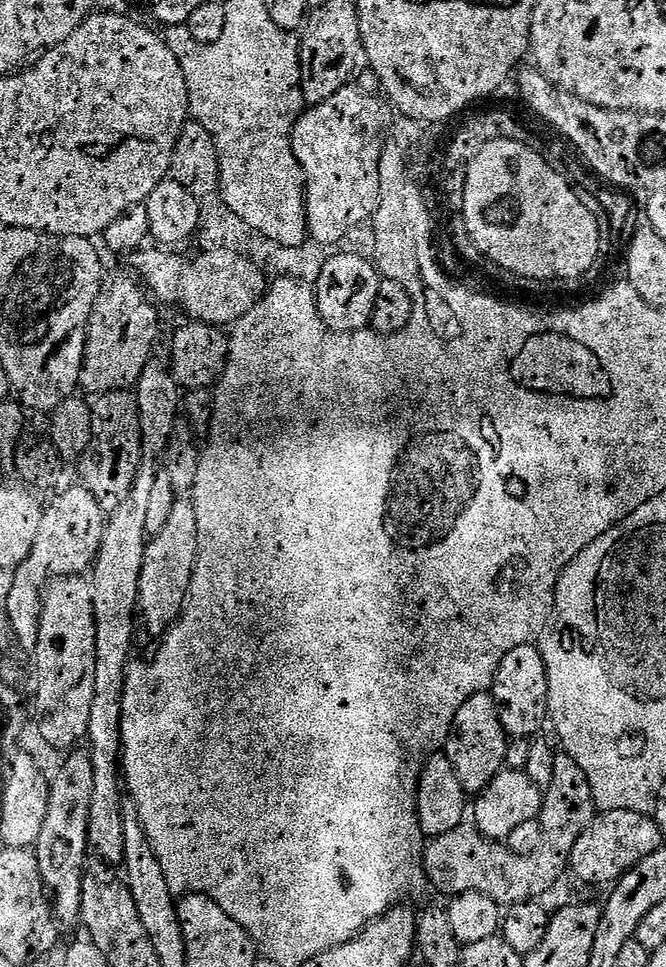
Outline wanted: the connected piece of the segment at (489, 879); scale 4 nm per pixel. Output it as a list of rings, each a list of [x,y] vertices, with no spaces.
[[[563,754],[557,755],[554,762],[554,778],[548,788],[543,789],[544,804],[540,808],[538,817],[541,824],[541,845],[529,856],[519,856],[512,853],[503,843],[488,840],[475,823],[459,824],[450,834],[431,837],[424,850],[424,875],[429,885],[433,884],[440,892],[445,892],[448,898],[460,896],[464,892],[486,894],[495,904],[511,906],[514,904],[535,901],[543,892],[548,892],[560,880],[563,872],[570,868],[574,842],[578,842],[580,835],[590,826],[590,822],[598,814],[594,794],[590,790],[590,782],[586,782],[586,774],[582,774],[582,766],[574,762],[574,758]]]

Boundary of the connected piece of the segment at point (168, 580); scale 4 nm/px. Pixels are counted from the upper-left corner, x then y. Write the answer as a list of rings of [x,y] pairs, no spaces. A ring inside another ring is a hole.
[[[177,498],[162,530],[145,543],[142,573],[139,574],[139,611],[143,623],[145,620],[147,628],[157,636],[166,632],[175,623],[187,604],[193,568],[196,565],[197,548],[197,511],[194,510],[194,502],[191,498]]]

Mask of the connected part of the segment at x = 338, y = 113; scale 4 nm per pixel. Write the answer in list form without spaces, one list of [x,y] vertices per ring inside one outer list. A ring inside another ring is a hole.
[[[344,88],[334,98],[317,105],[313,115],[301,115],[292,131],[291,146],[305,178],[308,236],[320,244],[346,239],[359,224],[371,221],[378,210],[380,133],[388,122],[390,108],[379,95],[370,96],[359,88]]]

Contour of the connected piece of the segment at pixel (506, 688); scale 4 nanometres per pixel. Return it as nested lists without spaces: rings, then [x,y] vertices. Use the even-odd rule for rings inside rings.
[[[536,644],[518,646],[502,658],[494,674],[490,689],[494,702],[498,706],[498,718],[509,737],[528,736],[536,738],[549,723],[548,719],[548,675],[544,653]]]

